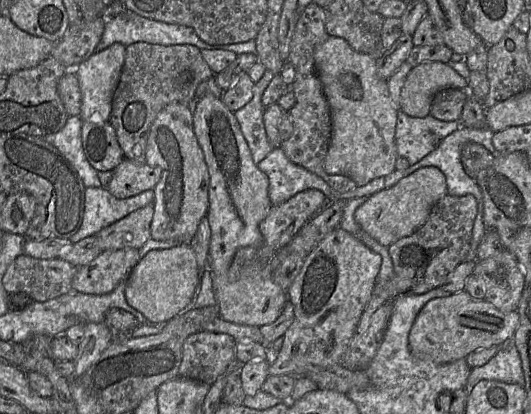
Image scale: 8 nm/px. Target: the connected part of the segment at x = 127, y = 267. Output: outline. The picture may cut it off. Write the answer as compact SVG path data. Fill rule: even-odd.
M139 249L103 251L88 264L77 268L72 290L94 295L110 293L130 275L139 260Z

